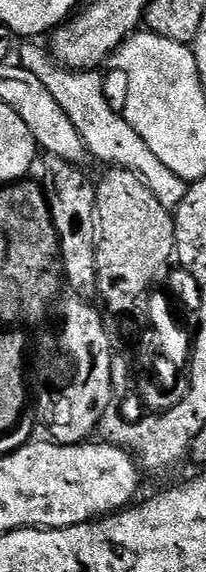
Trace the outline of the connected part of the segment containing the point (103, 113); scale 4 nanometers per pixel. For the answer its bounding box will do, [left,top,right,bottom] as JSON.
[16,40,189,211]

